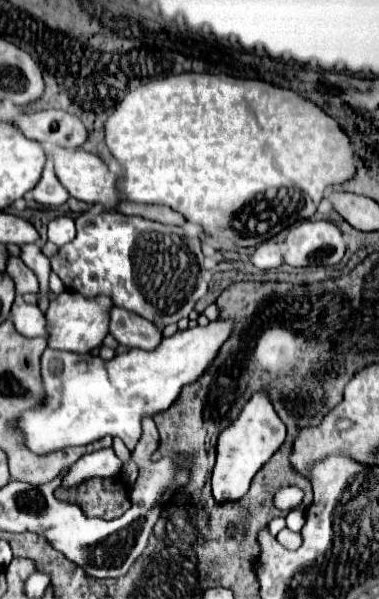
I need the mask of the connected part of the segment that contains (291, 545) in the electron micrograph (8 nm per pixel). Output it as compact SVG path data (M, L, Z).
M284 528L284 530L276 536L276 540L278 540L284 548L288 548L288 550L296 550L296 548L300 548L300 544L302 544L302 536L296 534L296 532L290 532L288 528Z

